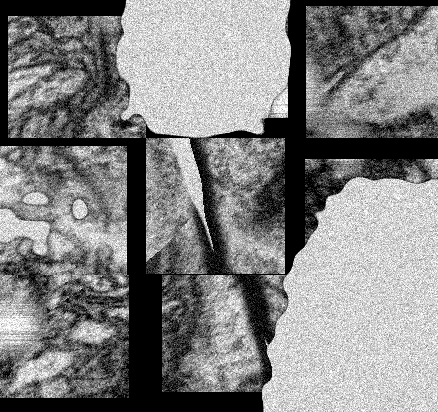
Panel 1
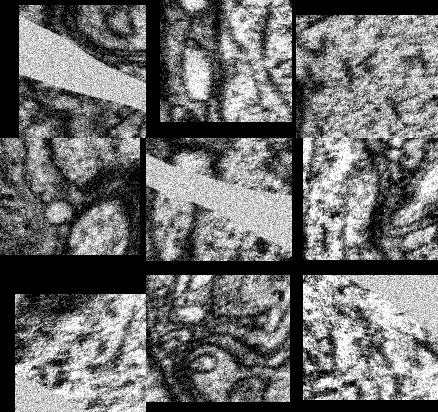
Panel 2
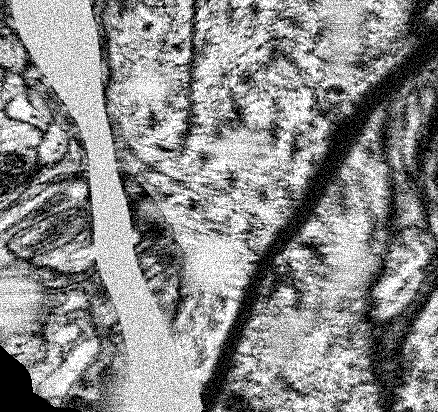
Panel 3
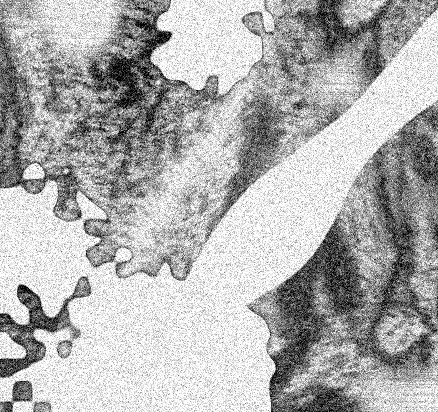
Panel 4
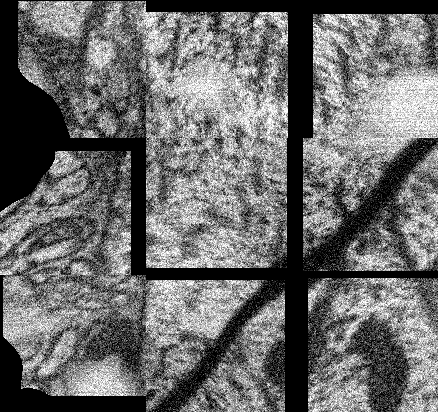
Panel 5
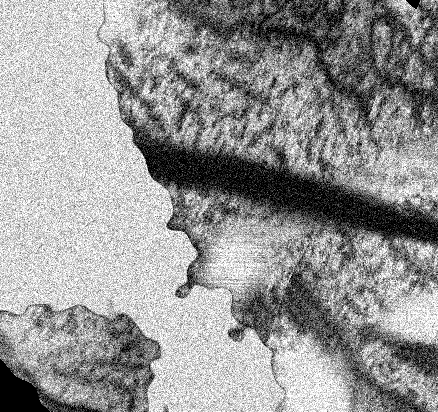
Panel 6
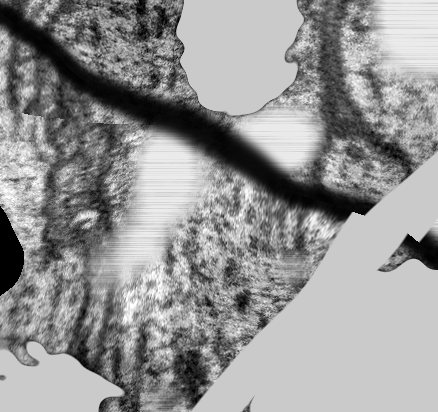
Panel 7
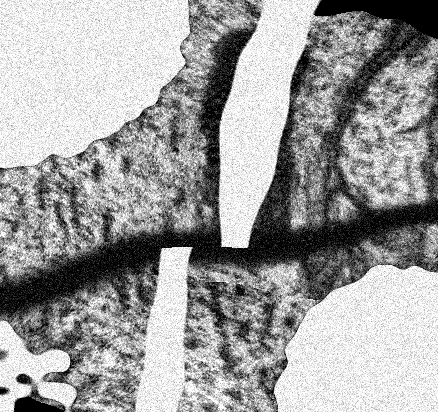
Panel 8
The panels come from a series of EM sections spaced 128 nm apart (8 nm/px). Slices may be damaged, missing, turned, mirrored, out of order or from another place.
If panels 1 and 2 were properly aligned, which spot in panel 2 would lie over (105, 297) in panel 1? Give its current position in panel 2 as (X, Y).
(191, 348)

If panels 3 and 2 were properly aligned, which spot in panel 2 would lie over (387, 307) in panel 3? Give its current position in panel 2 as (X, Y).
(168, 211)

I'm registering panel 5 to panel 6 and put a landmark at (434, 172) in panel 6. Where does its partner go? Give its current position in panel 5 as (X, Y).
(151, 52)

